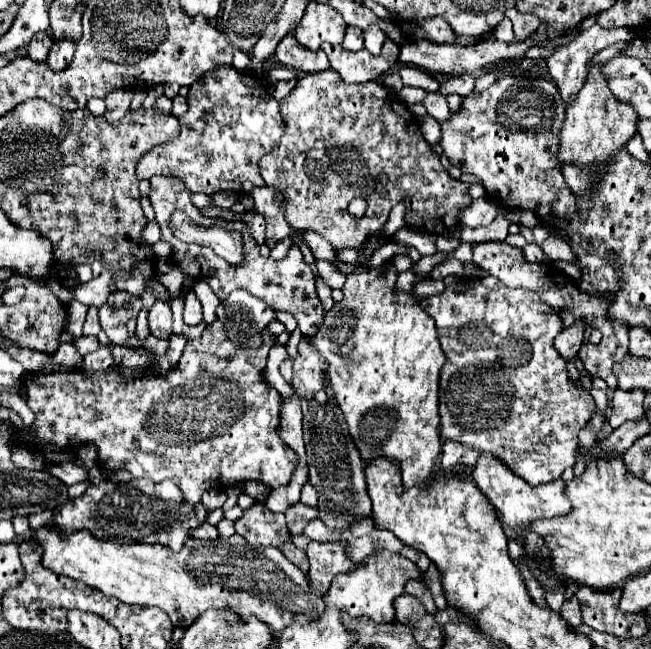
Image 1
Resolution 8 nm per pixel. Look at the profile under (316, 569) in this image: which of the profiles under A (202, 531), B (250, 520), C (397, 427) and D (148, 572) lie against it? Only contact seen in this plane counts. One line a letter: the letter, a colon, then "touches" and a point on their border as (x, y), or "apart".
A: apart
B: touches (308, 561)
C: apart
D: touches (310, 589)

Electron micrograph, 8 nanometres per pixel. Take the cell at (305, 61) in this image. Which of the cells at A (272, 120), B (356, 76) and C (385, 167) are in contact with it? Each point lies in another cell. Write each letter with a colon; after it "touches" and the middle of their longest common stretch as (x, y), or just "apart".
A: apart
B: touches (326, 56)
C: touches (314, 72)

